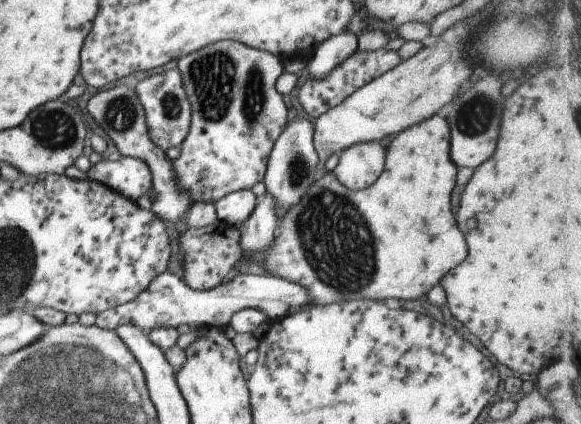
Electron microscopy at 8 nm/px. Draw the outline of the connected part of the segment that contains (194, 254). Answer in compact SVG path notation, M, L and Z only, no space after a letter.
M221 220L206 227L190 227L181 234L178 246L184 275L183 281L193 291L210 290L221 285L231 268L237 266L243 257L243 251L239 245L238 228L230 227Z

